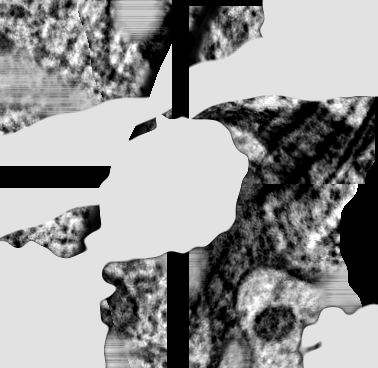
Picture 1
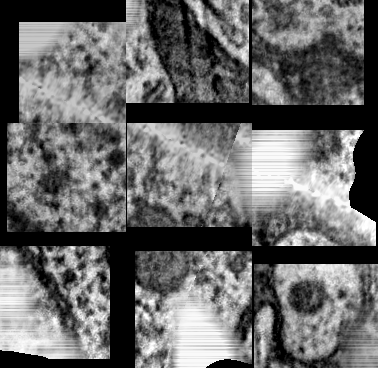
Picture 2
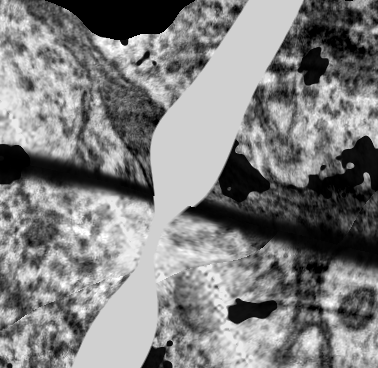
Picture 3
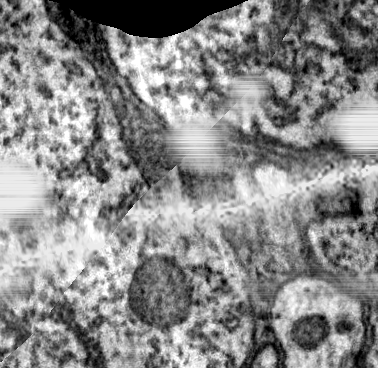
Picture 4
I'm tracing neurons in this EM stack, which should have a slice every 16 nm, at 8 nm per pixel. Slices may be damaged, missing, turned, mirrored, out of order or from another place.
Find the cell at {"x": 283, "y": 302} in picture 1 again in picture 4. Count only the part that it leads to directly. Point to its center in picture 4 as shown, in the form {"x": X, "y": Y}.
{"x": 319, "y": 327}

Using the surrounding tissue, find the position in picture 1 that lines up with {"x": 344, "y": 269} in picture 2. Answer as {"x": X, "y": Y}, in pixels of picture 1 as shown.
{"x": 312, "y": 292}

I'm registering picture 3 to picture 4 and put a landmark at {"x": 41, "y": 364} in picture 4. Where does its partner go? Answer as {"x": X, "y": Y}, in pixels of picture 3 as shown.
{"x": 38, "y": 356}

